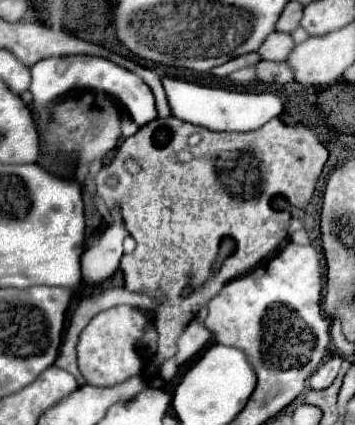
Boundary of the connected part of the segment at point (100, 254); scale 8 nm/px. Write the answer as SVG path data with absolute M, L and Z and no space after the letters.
M117 206L109 210L109 218L109 226L101 232L101 240L81 258L83 278L93 278L93 284L107 280L119 268L119 260L123 256L123 240L129 234L123 226L123 218Z

